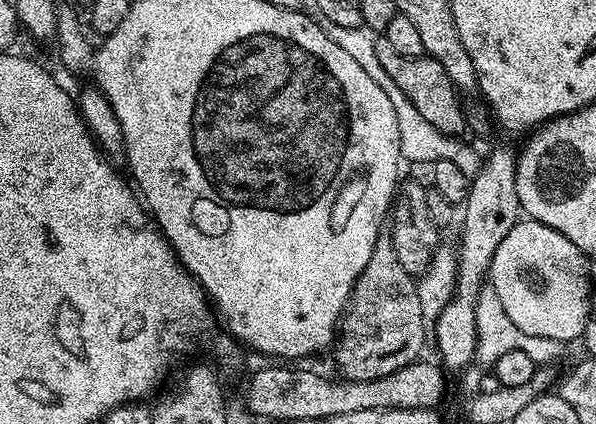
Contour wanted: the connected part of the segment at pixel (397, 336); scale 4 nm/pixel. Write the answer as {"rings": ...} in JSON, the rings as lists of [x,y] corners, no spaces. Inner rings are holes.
{"rings":[[[381,231],[366,267],[348,297],[348,308],[338,326],[334,350],[336,369],[345,381],[373,381],[411,365],[424,349],[422,303],[418,303],[417,278],[402,267],[394,251],[391,232]]]}

